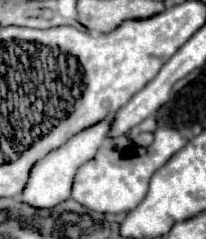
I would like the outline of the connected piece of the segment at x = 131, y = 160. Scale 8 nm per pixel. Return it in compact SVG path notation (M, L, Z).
M157 129L153 145L137 147L137 153L135 149L115 149L113 145L105 143L91 161L77 169L71 197L91 211L129 213L139 205L139 201L143 201L153 173L163 167L185 143L187 139L183 139L177 129Z

